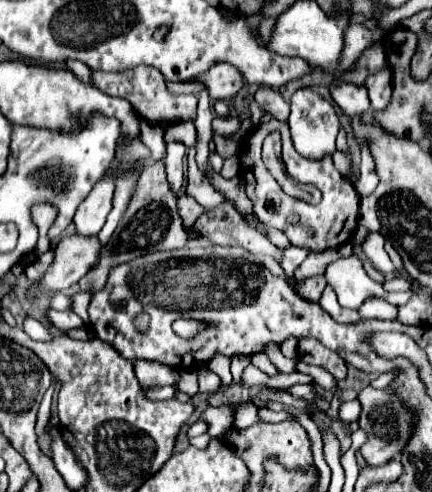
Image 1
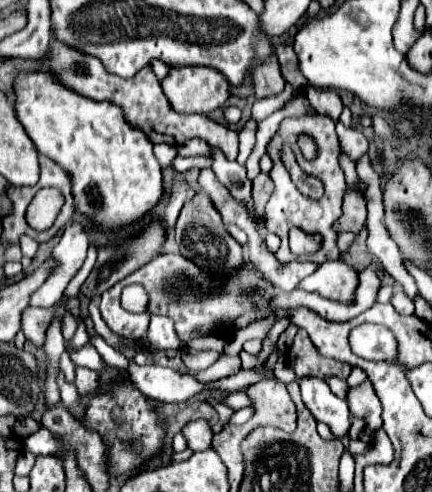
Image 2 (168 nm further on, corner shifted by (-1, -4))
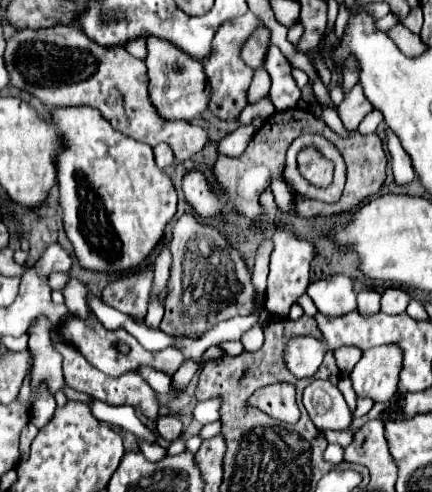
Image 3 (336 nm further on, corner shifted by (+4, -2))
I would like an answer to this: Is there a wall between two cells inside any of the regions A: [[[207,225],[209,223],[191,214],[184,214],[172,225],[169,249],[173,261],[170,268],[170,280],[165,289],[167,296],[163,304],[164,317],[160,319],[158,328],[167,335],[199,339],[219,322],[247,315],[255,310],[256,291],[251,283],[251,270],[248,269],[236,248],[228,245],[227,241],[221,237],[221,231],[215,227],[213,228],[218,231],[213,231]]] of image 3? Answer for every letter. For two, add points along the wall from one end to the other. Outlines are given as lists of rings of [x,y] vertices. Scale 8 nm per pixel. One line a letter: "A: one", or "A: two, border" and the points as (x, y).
A: one

